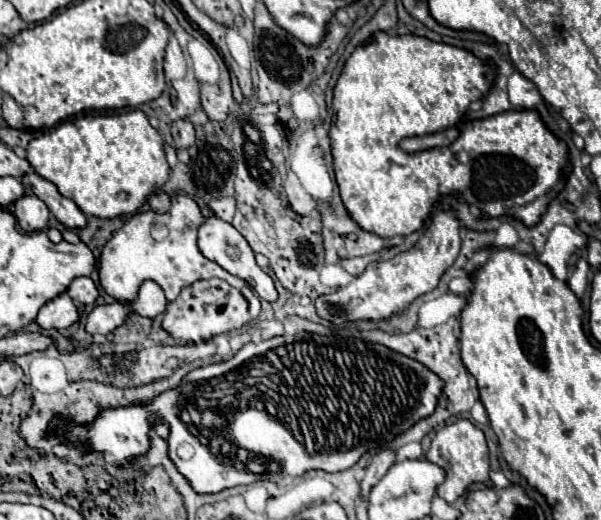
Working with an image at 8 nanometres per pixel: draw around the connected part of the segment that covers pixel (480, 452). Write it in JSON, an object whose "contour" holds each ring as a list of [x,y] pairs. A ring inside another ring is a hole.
{"contour":[[[461,418],[455,424],[449,424],[437,432],[437,436],[431,442],[431,448],[427,450],[425,458],[445,470],[445,480],[437,488],[437,496],[441,496],[445,502],[453,504],[471,484],[485,482],[489,478],[489,448],[485,434],[469,420]]]}

